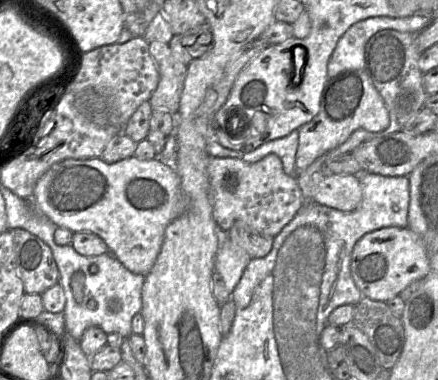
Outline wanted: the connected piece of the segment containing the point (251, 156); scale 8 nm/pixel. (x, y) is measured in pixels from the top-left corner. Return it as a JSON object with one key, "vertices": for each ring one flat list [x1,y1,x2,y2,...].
{"vertices":[[295,130,286,137,267,142,252,152,242,155,246,163,256,163,269,154,276,155,282,162,284,172,290,177,297,177,295,168,299,132]]}

